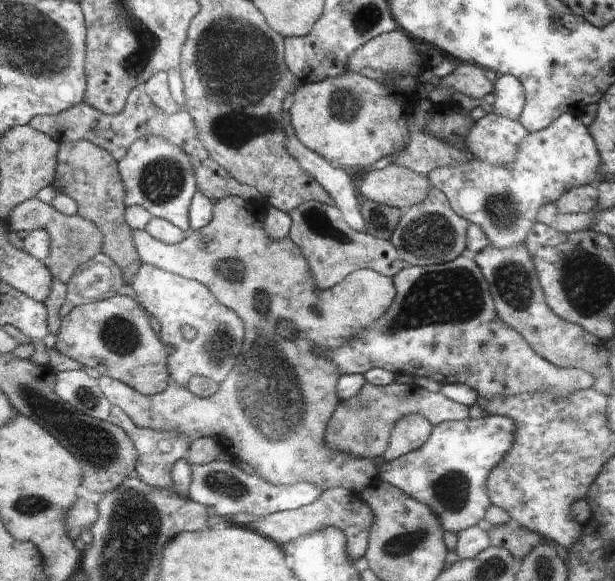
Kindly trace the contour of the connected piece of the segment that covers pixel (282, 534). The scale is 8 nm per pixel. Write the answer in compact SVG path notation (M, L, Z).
M344 487L327 488L318 501L311 502L309 505L290 509L289 511L280 511L266 515L256 522L250 522L244 525L261 535L271 538L278 546L292 542L303 534L318 530L322 527L333 526L339 528L347 538L347 551L353 560L353 563L362 565L363 556L367 552L367 545L370 544L370 530L373 521L373 512L371 507L363 501L363 498L355 491L346 490Z

